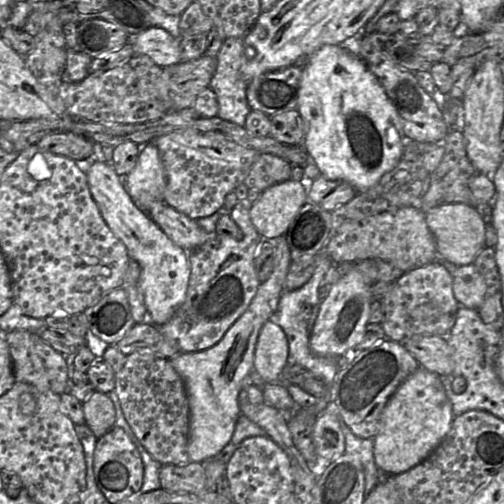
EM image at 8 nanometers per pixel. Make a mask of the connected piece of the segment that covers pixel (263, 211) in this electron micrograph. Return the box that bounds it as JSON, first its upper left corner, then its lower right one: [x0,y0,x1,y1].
[250,160,321,239]

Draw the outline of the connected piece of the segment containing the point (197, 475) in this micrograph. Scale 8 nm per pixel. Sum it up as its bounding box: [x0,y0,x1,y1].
[159,461,207,493]

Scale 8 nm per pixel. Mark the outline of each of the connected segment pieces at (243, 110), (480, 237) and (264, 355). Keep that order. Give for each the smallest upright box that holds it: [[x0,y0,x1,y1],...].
[[209,38,252,127],[425,203,486,266],[254,320,288,383]]

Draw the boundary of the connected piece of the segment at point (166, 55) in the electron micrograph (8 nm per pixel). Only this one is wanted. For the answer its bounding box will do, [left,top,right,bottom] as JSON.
[130,26,180,68]

